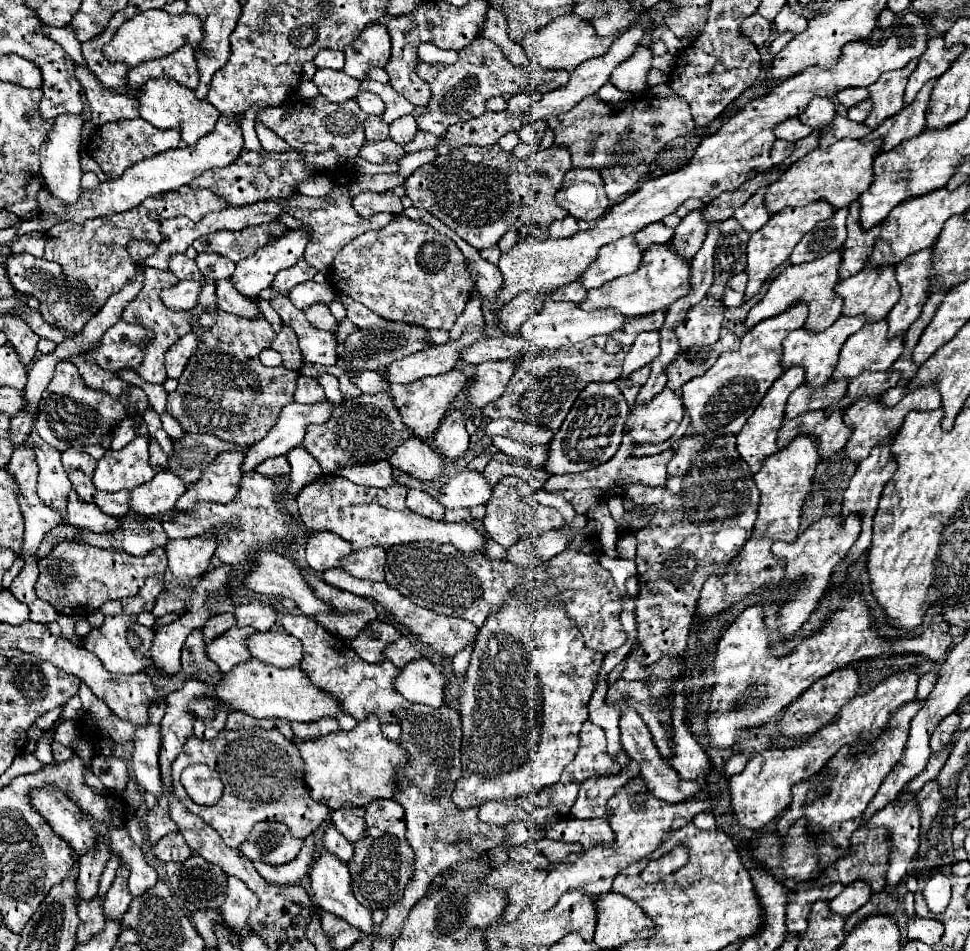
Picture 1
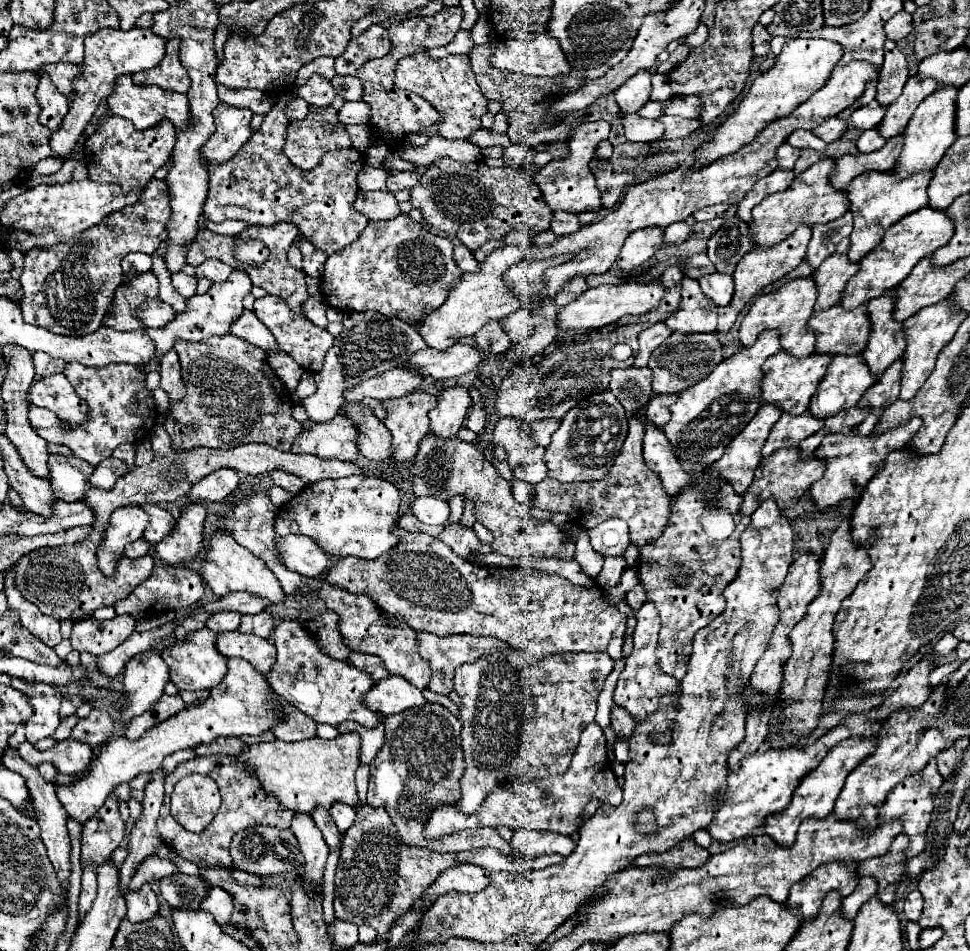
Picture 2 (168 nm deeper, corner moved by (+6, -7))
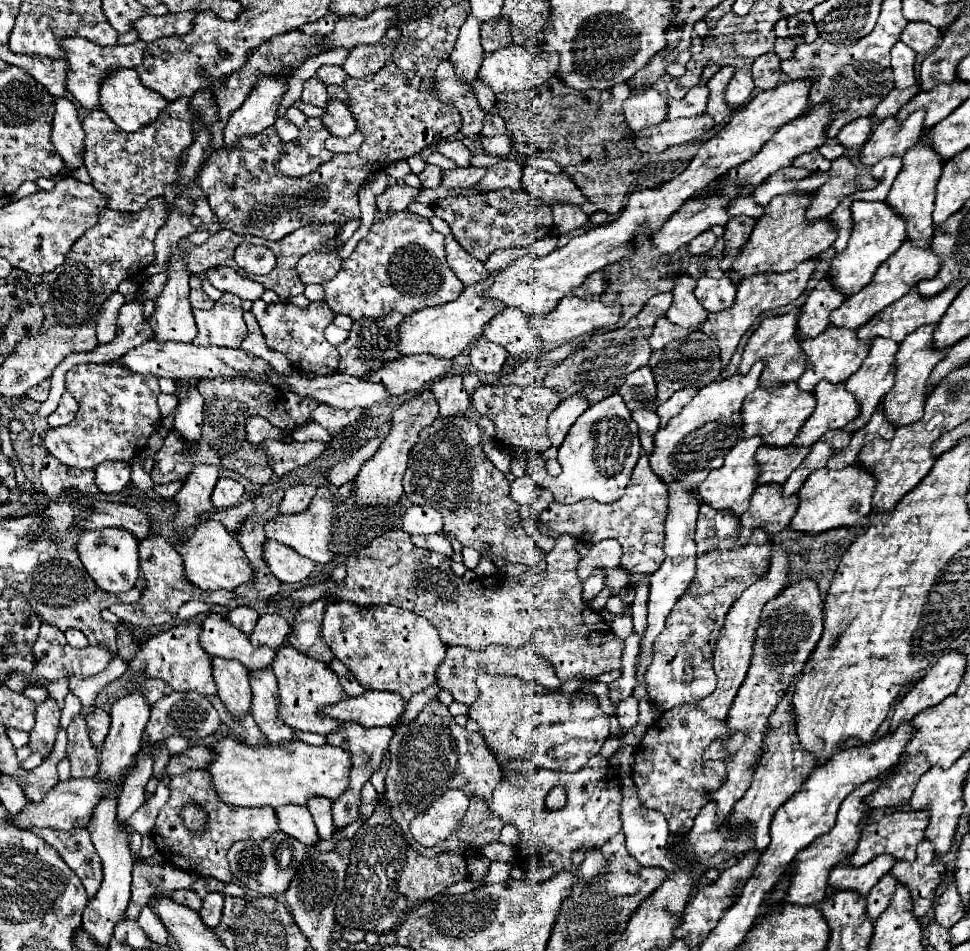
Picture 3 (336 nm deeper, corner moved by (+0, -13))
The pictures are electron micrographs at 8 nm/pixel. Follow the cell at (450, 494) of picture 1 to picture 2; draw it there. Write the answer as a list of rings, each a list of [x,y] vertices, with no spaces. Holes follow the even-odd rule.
[[[432,496],[430,498],[416,498],[410,504],[410,510],[424,524],[446,524],[448,514],[450,514],[448,504],[440,498],[432,498]]]

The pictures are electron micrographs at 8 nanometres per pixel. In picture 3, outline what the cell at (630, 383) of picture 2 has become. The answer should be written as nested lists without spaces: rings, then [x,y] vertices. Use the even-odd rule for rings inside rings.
[[[642,366],[636,372],[628,374],[626,382],[620,386],[620,396],[632,412],[636,408],[656,410],[656,380],[650,366]]]

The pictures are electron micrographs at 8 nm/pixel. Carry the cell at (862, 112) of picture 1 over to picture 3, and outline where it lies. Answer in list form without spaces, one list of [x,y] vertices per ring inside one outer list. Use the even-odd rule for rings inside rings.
[[[914,86],[914,88],[908,88],[908,90],[892,90],[892,92],[880,102],[880,106],[874,110],[876,122],[882,122],[884,118],[894,116],[918,90],[920,90],[920,86]]]

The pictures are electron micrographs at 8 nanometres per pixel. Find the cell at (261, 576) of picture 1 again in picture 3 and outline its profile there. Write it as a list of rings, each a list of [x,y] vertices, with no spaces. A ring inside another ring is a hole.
[[[206,520],[196,526],[194,534],[180,540],[176,548],[184,558],[186,578],[198,586],[200,590],[234,590],[240,584],[248,584],[254,580],[254,570],[240,548],[240,542],[228,534],[228,530],[220,522]]]

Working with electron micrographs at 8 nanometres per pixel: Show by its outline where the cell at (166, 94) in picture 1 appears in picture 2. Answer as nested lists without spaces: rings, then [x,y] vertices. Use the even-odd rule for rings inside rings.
[[[120,76],[118,82],[114,82],[114,92],[106,100],[108,100],[108,108],[112,114],[130,120],[134,124],[134,128],[138,128],[138,130],[146,130],[146,128],[158,124],[162,120],[162,116],[168,118],[176,128],[182,128],[182,126],[186,126],[188,116],[190,116],[190,106],[188,106],[186,94],[164,92],[158,86],[138,86],[132,82],[130,76]]]

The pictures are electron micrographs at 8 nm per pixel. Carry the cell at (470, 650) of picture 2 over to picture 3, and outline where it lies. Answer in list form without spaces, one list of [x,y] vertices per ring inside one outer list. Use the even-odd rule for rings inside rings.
[[[450,646],[446,650],[446,658],[442,662],[442,666],[438,668],[436,674],[436,684],[440,690],[446,690],[454,696],[454,702],[462,702],[466,706],[470,706],[476,696],[478,696],[478,688],[474,684],[476,676],[482,672],[492,672],[492,674],[508,674],[508,676],[518,676],[536,684],[542,684],[546,688],[560,688],[560,680],[556,678],[552,666],[540,658],[538,654],[534,654],[528,646],[522,648],[510,648],[510,646],[488,646],[484,650],[470,650],[470,648],[460,648],[460,646]]]

